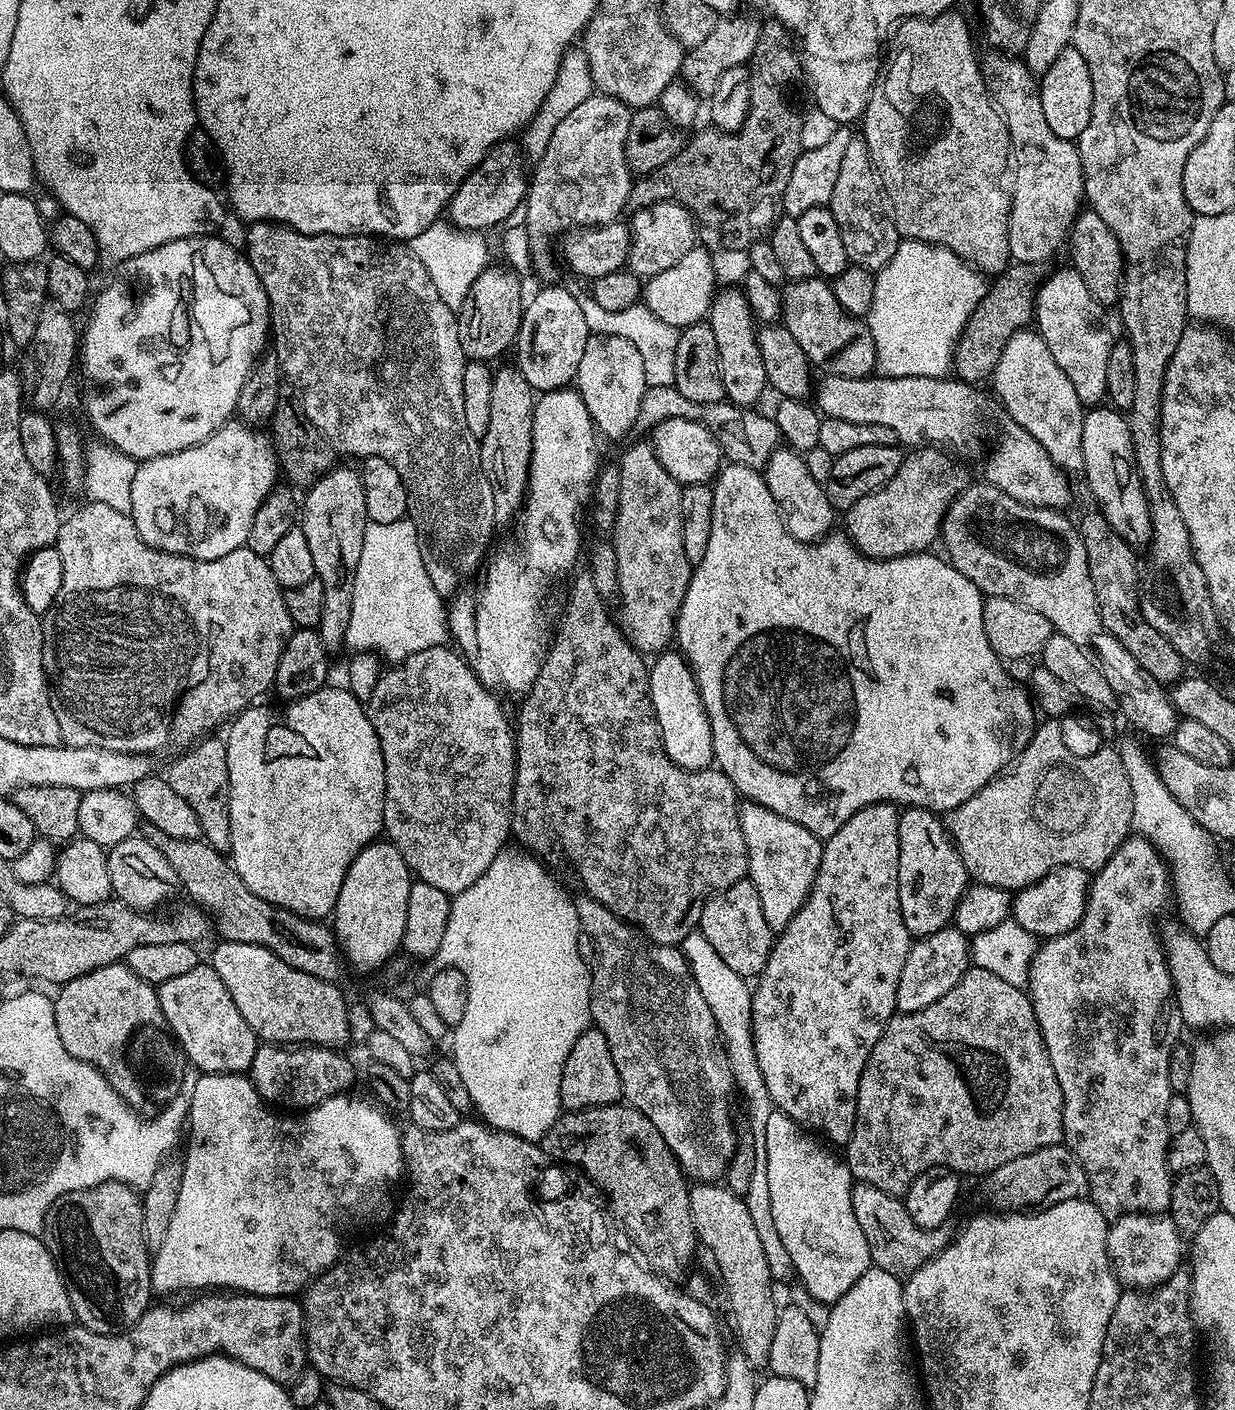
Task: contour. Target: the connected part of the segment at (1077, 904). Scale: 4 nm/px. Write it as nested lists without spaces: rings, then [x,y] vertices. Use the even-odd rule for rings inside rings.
[[[1078,866],[1055,868],[1038,882],[1015,893],[1011,919],[1016,920],[1018,926],[1022,926],[1022,930],[1030,930],[1038,938],[1066,934],[1080,925],[1080,919],[1088,902],[1089,883],[1090,872],[1087,868]]]

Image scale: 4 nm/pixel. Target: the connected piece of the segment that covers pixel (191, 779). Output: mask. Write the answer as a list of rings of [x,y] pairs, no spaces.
[[[216,734],[209,735],[187,747],[184,750],[186,752],[182,753],[169,766],[168,772],[166,771],[166,779],[181,798],[186,798],[190,810],[194,810],[204,843],[216,848],[219,852],[227,853],[232,846],[230,842],[230,806],[228,805],[230,766],[226,762],[225,741],[221,737],[219,740],[214,735]]]

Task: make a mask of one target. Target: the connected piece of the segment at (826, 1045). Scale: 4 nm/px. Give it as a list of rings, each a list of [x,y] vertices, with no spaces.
[[[887,802],[871,804],[858,810],[858,814],[854,814],[854,818],[847,820],[833,836],[827,837],[823,841],[824,849],[818,866],[818,874],[814,878],[814,886],[810,890],[806,902],[798,910],[798,914],[794,914],[794,918],[790,918],[788,925],[775,937],[770,958],[766,962],[763,972],[755,981],[752,993],[752,1045],[758,1058],[758,1070],[762,1070],[766,1090],[772,1099],[773,1109],[785,1112],[791,1120],[821,1137],[829,1136],[829,1138],[824,1138],[831,1141],[833,1145],[847,1145],[849,1138],[854,1134],[858,1082],[862,1078],[862,1070],[866,1066],[878,1038],[884,1033],[884,1028],[896,1012],[898,978],[902,978],[902,966],[906,966],[906,954],[912,949],[914,943],[914,938],[906,930],[906,922],[902,922],[902,910],[898,902],[899,821],[900,812],[897,805]]]

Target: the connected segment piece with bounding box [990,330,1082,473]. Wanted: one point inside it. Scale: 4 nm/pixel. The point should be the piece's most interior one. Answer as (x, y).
(1030, 387)

